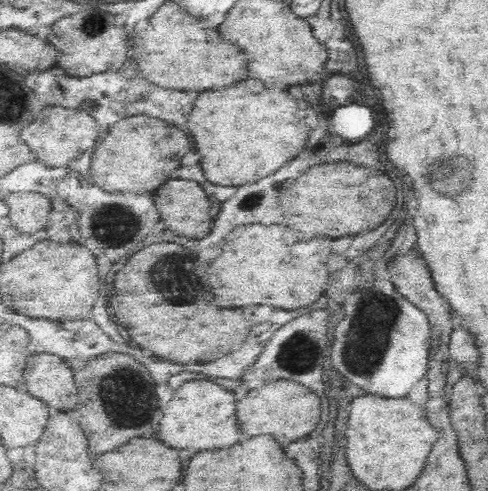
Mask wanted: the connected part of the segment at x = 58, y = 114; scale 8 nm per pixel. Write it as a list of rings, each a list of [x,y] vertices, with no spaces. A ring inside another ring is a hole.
[[[65,106],[44,108],[42,114],[22,130],[22,140],[31,148],[38,160],[48,166],[68,166],[72,158],[80,158],[98,144],[99,126],[88,112],[82,109],[69,109]]]

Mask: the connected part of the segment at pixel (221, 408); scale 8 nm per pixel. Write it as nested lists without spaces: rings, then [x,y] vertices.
[[[208,380],[186,382],[176,390],[174,398],[162,412],[160,434],[158,438],[170,448],[196,448],[196,450],[214,450],[234,446],[244,438],[238,418],[236,418],[236,398],[232,392],[224,390]]]

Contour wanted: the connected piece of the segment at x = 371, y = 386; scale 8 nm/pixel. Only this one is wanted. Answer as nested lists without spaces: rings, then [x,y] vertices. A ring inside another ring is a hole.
[[[375,277],[358,286],[352,294],[348,294],[342,315],[343,318],[337,322],[334,330],[329,350],[336,370],[368,394],[378,394],[386,398],[407,397],[410,388],[424,378],[429,368],[432,331],[427,314],[406,300],[406,297],[396,290],[392,281]]]

